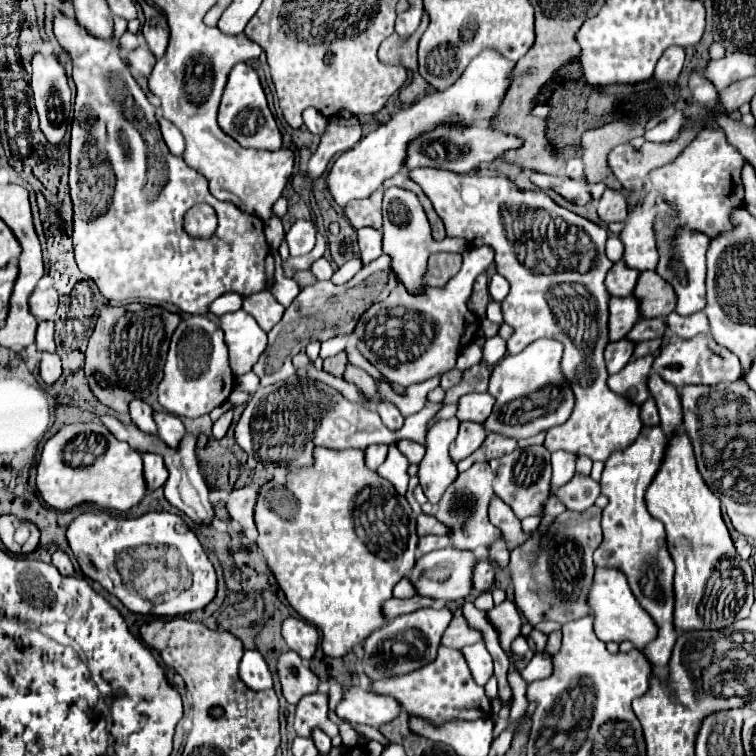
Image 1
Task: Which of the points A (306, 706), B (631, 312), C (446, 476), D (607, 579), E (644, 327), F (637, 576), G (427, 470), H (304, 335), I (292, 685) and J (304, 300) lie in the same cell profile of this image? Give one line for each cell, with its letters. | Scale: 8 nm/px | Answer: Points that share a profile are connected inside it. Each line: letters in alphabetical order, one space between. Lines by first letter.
A
B
C G
D
E
F
H J
I

